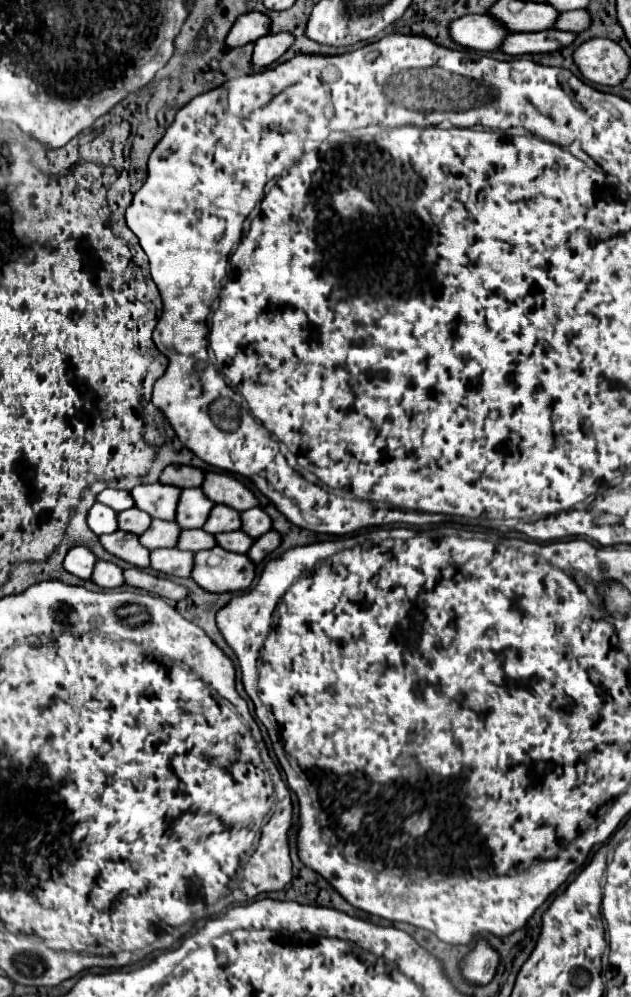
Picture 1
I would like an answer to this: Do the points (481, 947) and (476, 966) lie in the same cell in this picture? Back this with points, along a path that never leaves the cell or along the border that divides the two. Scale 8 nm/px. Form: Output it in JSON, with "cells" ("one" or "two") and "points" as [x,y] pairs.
{"cells":"one","points":[[481,957]]}

